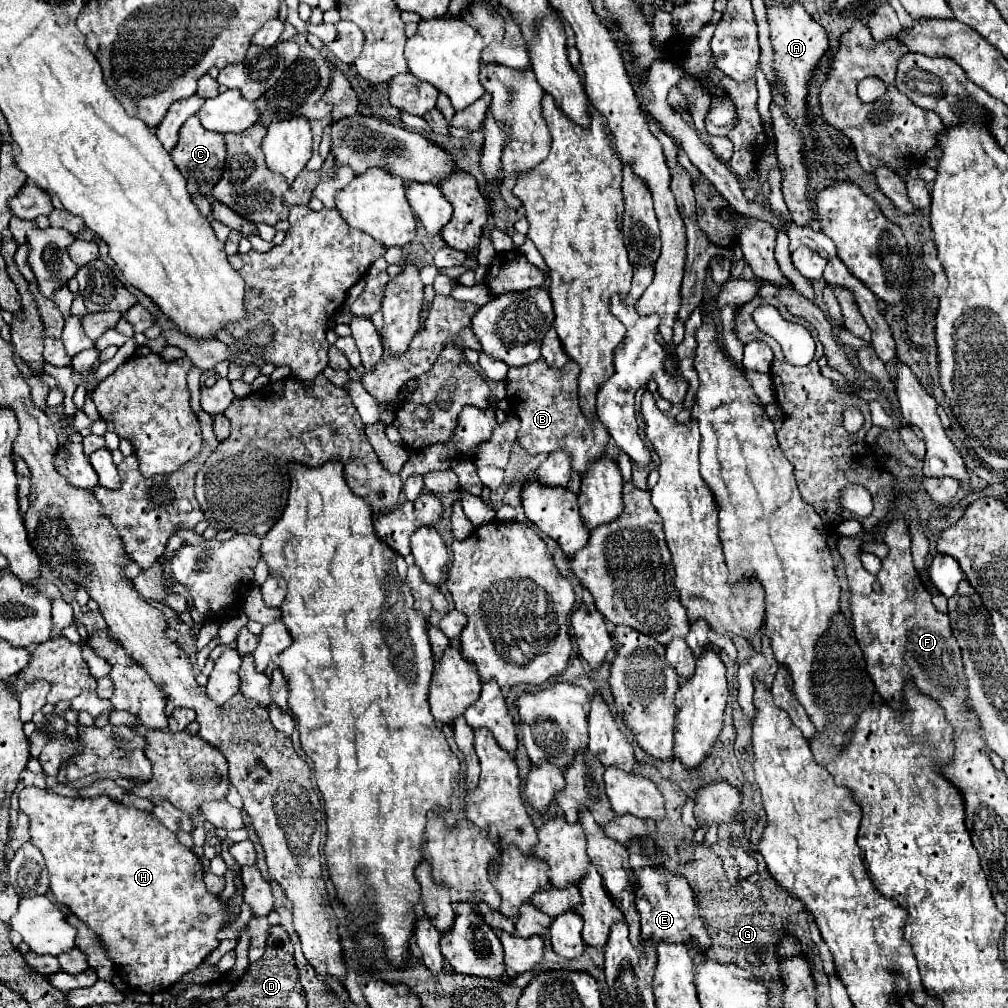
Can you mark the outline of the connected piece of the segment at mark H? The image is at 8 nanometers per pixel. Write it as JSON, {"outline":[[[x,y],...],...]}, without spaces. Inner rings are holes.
{"outline":[[[24,788],[20,792],[20,810],[30,818],[30,834],[32,834],[32,844],[42,852],[44,860],[46,860],[46,868],[50,872],[50,890],[54,892],[56,900],[66,904],[84,924],[88,924],[88,928],[96,930],[112,958],[112,962],[116,964],[116,970],[120,972],[120,978],[130,984],[134,982],[134,990],[138,992],[146,992],[146,994],[156,994],[162,992],[166,988],[170,988],[172,984],[180,982],[184,974],[196,970],[206,956],[218,948],[218,930],[222,930],[224,926],[228,926],[228,902],[222,900],[220,896],[214,896],[206,890],[204,884],[204,868],[200,864],[200,858],[186,846],[182,846],[176,838],[174,832],[170,832],[166,826],[162,826],[152,814],[136,810],[136,808],[126,808],[120,802],[110,800],[108,796],[96,796],[96,798],[66,798],[42,788]]]}

